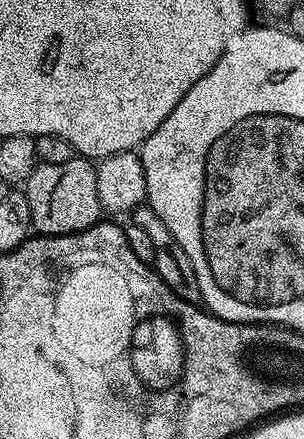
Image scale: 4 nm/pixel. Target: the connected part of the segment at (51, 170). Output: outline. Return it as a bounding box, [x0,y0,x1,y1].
[25,157,103,235]

